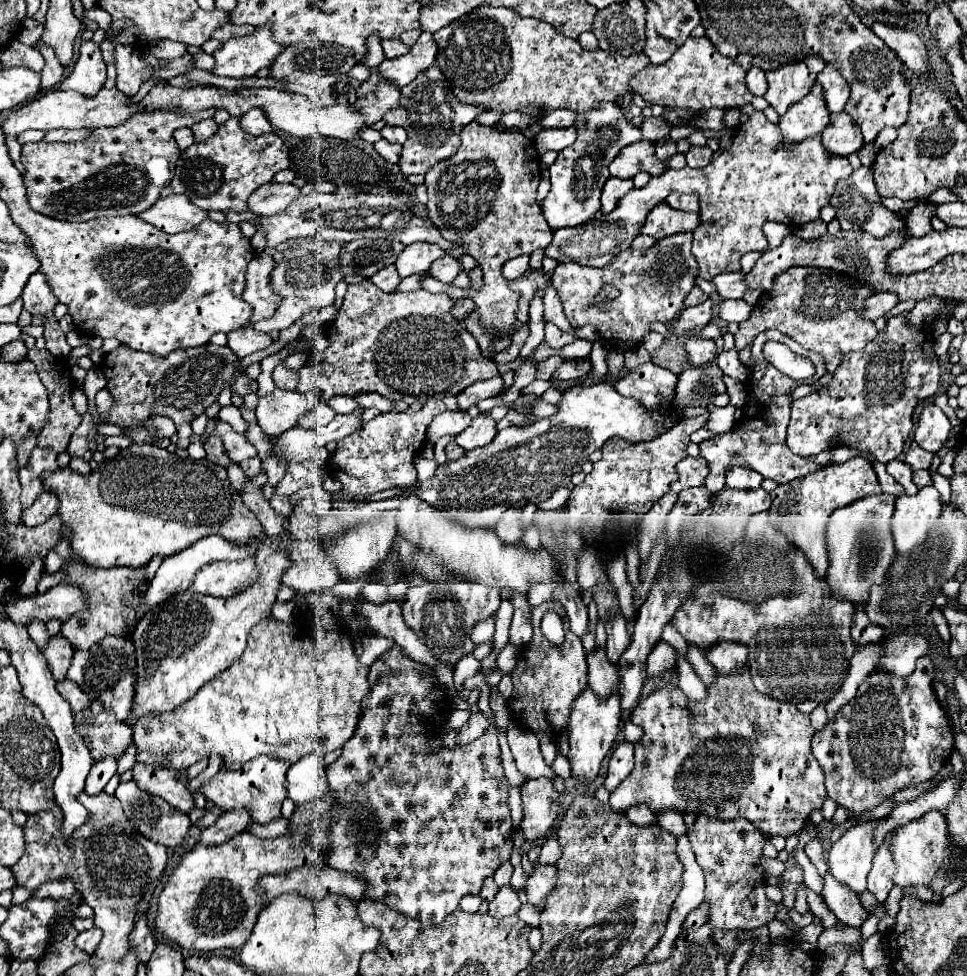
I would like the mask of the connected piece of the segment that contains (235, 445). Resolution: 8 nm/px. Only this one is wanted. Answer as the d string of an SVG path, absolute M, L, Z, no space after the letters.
M218 419L218 421L216 421L216 429L214 429L214 431L216 431L216 435L222 439L224 449L226 449L226 453L228 453L230 461L240 463L240 461L250 459L250 457L254 457L254 455L256 455L256 447L254 447L252 443L248 443L248 439L246 439L244 435L236 433L236 431L232 429L232 425L230 425L230 423L226 423L226 421Z

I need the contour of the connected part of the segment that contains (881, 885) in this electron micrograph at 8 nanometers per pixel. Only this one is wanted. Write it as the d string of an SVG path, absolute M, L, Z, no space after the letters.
M892 829L890 833L886 833L886 839L884 843L880 845L880 849L876 851L876 857L874 857L874 865L872 865L872 871L868 873L868 891L874 893L874 897L884 903L884 899L888 897L890 889L894 887L892 883L892 875L894 875L894 859L892 859L892 851L890 851L890 835L894 833L896 829Z

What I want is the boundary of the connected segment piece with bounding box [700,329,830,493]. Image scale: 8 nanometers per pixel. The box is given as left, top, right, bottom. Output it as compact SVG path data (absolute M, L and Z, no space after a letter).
M768 329L768 331L762 331L760 335L756 335L754 339L754 345L752 345L752 363L748 367L750 371L750 379L744 381L744 387L746 387L746 403L744 403L744 417L728 431L728 433L722 433L722 435L716 435L712 439L706 439L700 443L700 455L708 461L710 465L710 475L706 477L706 489L716 493L724 487L724 479L726 479L726 471L730 469L730 465L746 465L754 471L758 471L760 475L764 475L766 479L774 479L776 483L788 483L792 479L798 479L798 477L804 477L808 473L814 473L814 471L820 471L824 467L828 467L830 463L826 465L818 465L816 461L808 461L808 459L802 459L794 453L790 453L790 449L786 449L786 437L784 437L784 427L788 425L788 415L790 415L790 403L794 401L792 399L792 391L800 385L814 385L824 373L826 373L826 365L824 365L824 359L818 355L818 353L812 353L812 351L806 351L804 355L812 359L812 363L816 365L816 375L808 381L798 381L798 379L792 379L788 375L784 375L782 371L778 371L776 367L772 367L764 357L762 357L762 345L766 339L776 339L780 343L786 343L794 353L800 355L800 351L806 351L802 349L796 341L792 341L790 337L782 335L780 331L776 329Z

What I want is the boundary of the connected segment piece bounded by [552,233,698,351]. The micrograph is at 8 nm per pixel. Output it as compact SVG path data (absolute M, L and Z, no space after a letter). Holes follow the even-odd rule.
M692 233L670 235L644 251L626 249L600 269L582 267L578 263L560 263L554 271L552 283L562 299L570 325L592 325L602 339L612 337L614 341L620 341L622 337L630 337L632 343L622 343L620 351L632 351L642 341L642 337L652 331L650 323L676 321L684 309L684 299L698 277L698 265L690 251L690 243ZM606 285L616 287L620 295L616 299L596 303L594 299Z

